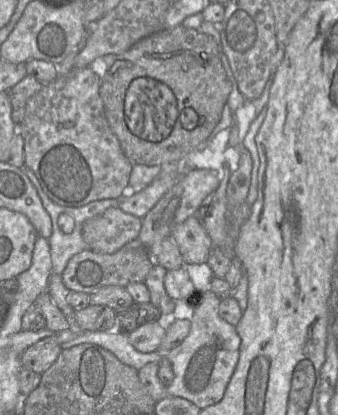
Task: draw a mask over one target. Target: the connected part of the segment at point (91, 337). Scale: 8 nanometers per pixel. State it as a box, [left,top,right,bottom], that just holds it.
[60,330,165,369]

